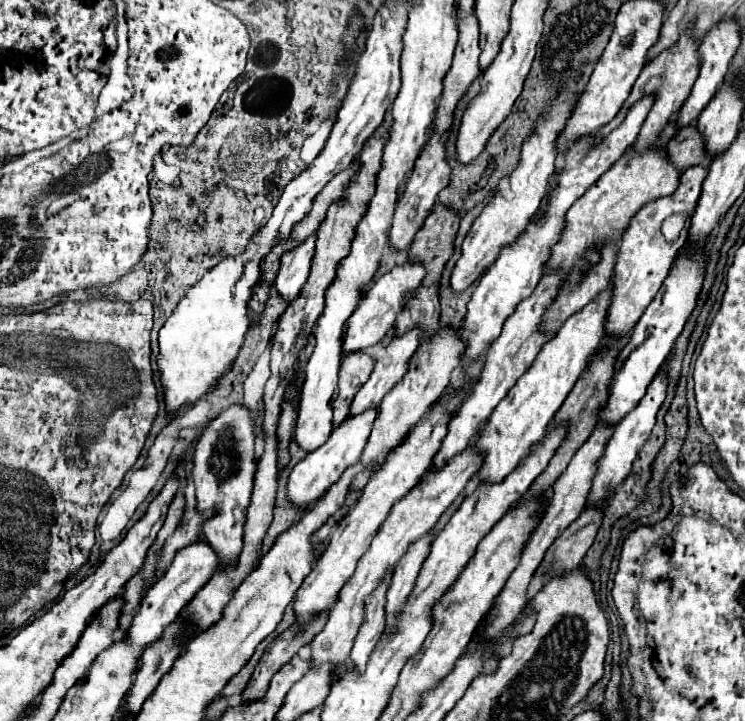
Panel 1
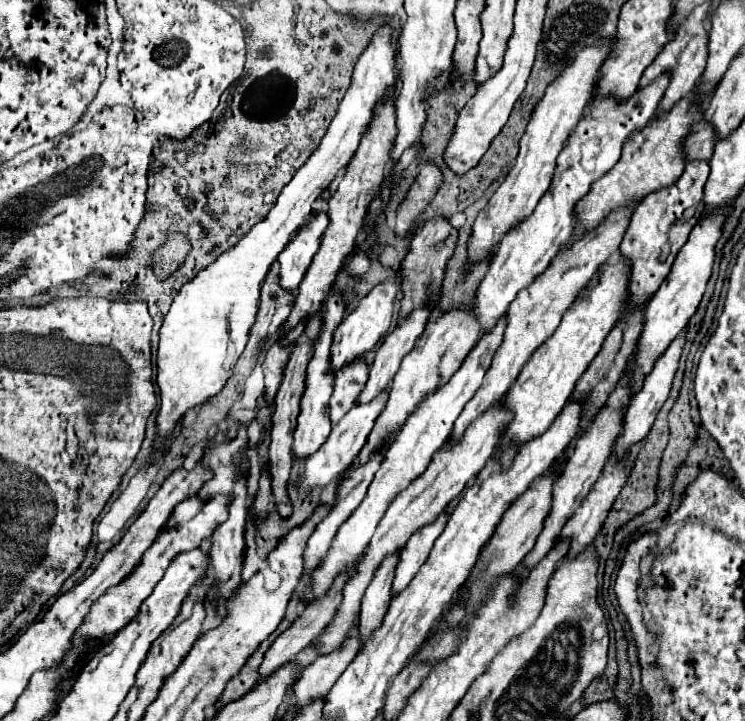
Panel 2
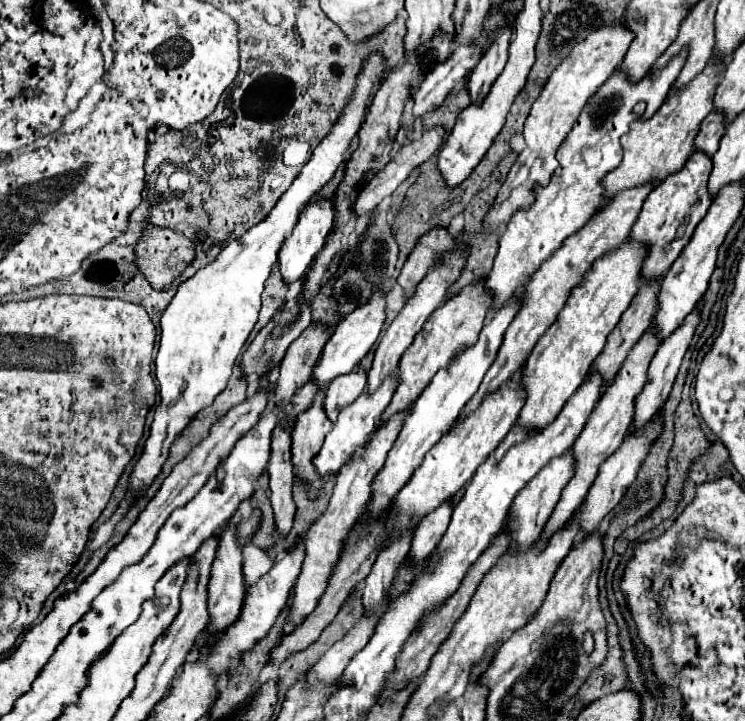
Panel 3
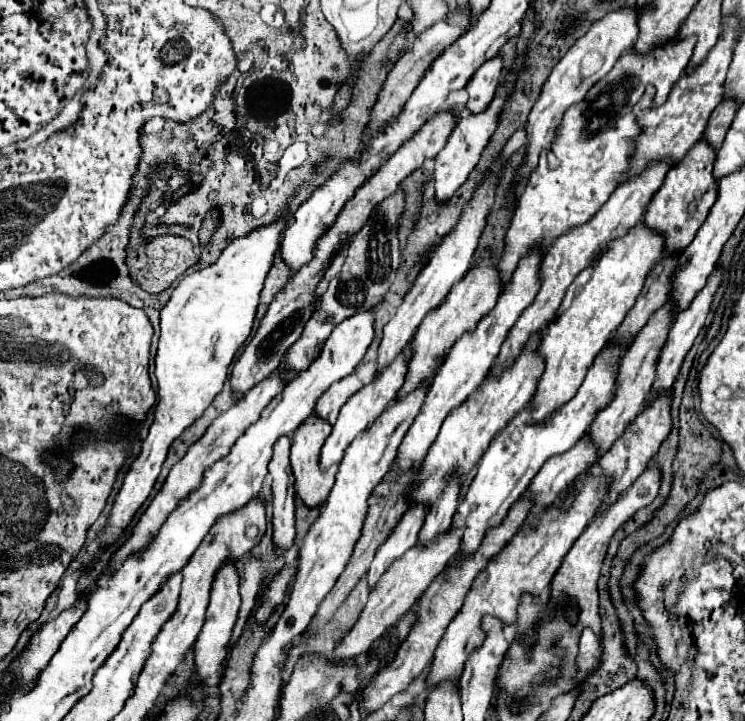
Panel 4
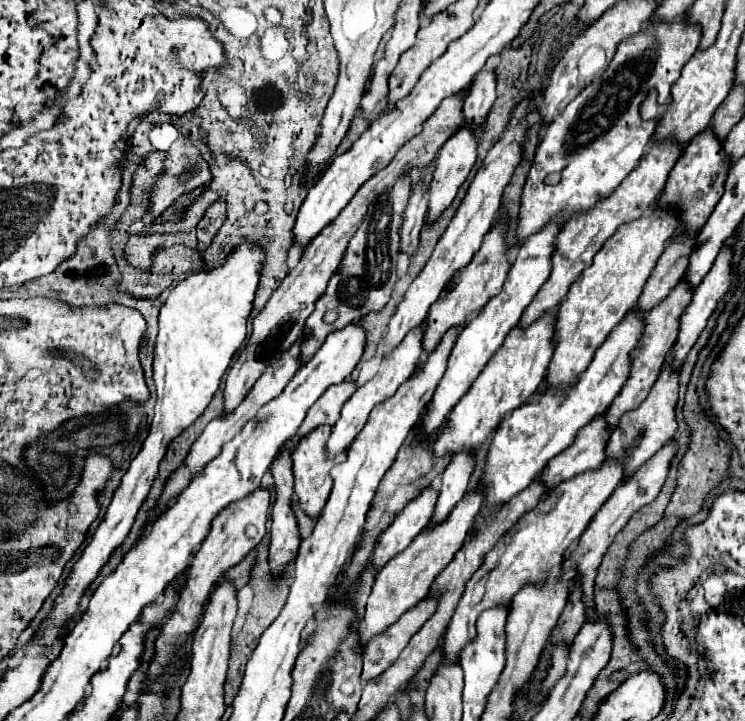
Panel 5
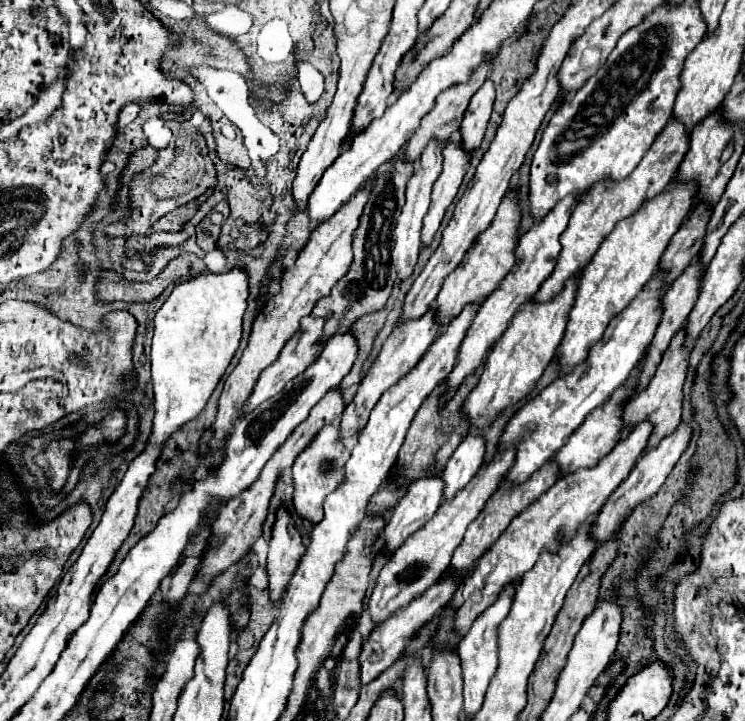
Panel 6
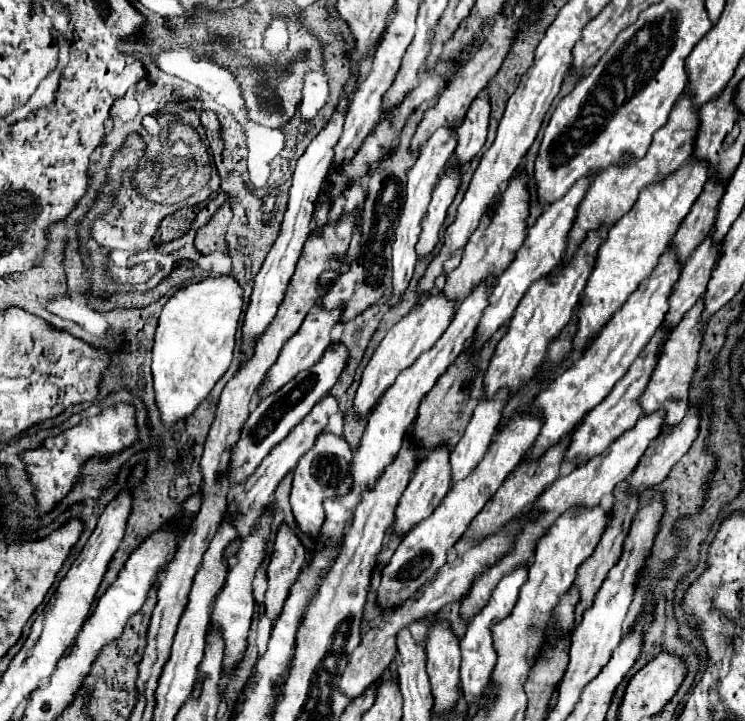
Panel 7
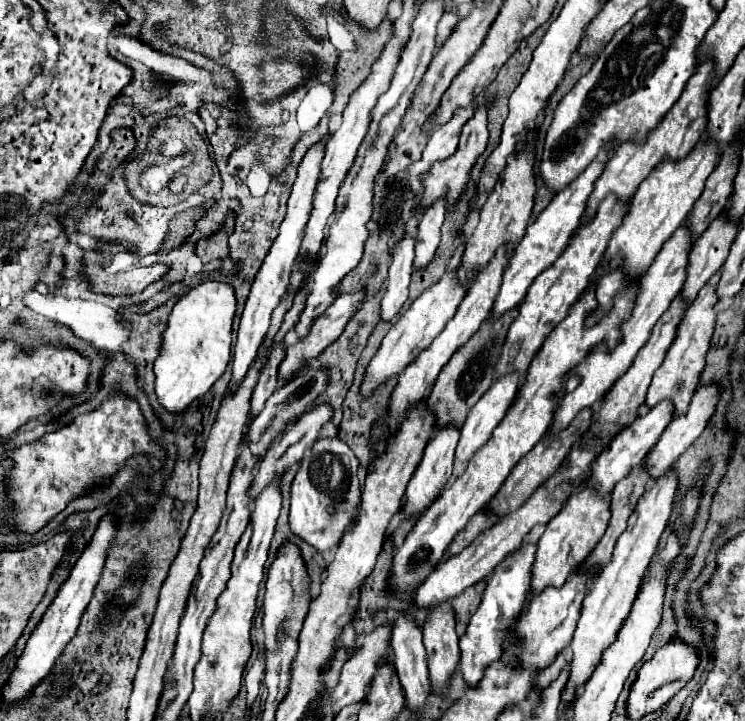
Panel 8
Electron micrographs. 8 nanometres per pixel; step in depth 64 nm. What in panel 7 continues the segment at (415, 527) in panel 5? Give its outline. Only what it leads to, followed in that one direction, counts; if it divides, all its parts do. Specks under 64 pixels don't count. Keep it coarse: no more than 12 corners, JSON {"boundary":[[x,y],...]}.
{"boundary":[[448,448],[416,466],[392,528],[404,538],[450,490]]}

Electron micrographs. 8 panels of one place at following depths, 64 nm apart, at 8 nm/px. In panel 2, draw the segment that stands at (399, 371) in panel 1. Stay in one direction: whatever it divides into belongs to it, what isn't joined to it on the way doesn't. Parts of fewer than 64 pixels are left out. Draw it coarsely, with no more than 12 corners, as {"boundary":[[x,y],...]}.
{"boundary":[[416,310],[386,336],[356,404],[392,384],[402,358],[424,332],[428,310]]}

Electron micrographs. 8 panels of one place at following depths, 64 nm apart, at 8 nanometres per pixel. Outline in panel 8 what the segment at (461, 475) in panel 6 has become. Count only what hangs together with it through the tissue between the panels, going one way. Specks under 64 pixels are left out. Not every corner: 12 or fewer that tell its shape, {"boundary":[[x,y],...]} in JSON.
{"boundary":[[518,374],[496,380],[476,402],[456,448],[468,466],[514,402]]}

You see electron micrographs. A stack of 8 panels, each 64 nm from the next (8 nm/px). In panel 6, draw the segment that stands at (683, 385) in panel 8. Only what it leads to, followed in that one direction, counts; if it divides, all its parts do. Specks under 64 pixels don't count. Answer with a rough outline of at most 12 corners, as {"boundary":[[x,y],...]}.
{"boundary":[[684,328],[664,352],[652,384],[622,412],[624,440],[654,426],[644,454],[680,424],[690,350]]}

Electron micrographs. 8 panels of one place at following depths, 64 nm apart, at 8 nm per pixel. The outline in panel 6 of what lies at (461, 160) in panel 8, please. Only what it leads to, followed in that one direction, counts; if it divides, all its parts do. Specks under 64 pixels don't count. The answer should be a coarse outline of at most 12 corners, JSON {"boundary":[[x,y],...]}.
{"boundary":[[492,80],[470,98],[460,128],[470,152],[484,138],[494,94]]}

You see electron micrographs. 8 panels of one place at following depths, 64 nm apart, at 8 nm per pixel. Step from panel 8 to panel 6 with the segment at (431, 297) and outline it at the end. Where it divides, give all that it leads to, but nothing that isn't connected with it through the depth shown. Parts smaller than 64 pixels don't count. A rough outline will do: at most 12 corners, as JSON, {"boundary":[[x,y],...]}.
{"boundary":[[434,312],[392,330],[340,420],[358,434],[440,334]]}

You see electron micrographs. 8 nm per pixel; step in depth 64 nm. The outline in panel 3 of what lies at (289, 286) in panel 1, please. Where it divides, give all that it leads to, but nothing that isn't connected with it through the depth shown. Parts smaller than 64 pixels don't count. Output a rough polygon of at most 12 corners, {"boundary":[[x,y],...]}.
{"boundary":[[332,200],[312,202],[280,250],[286,284],[304,278],[334,224]]}

